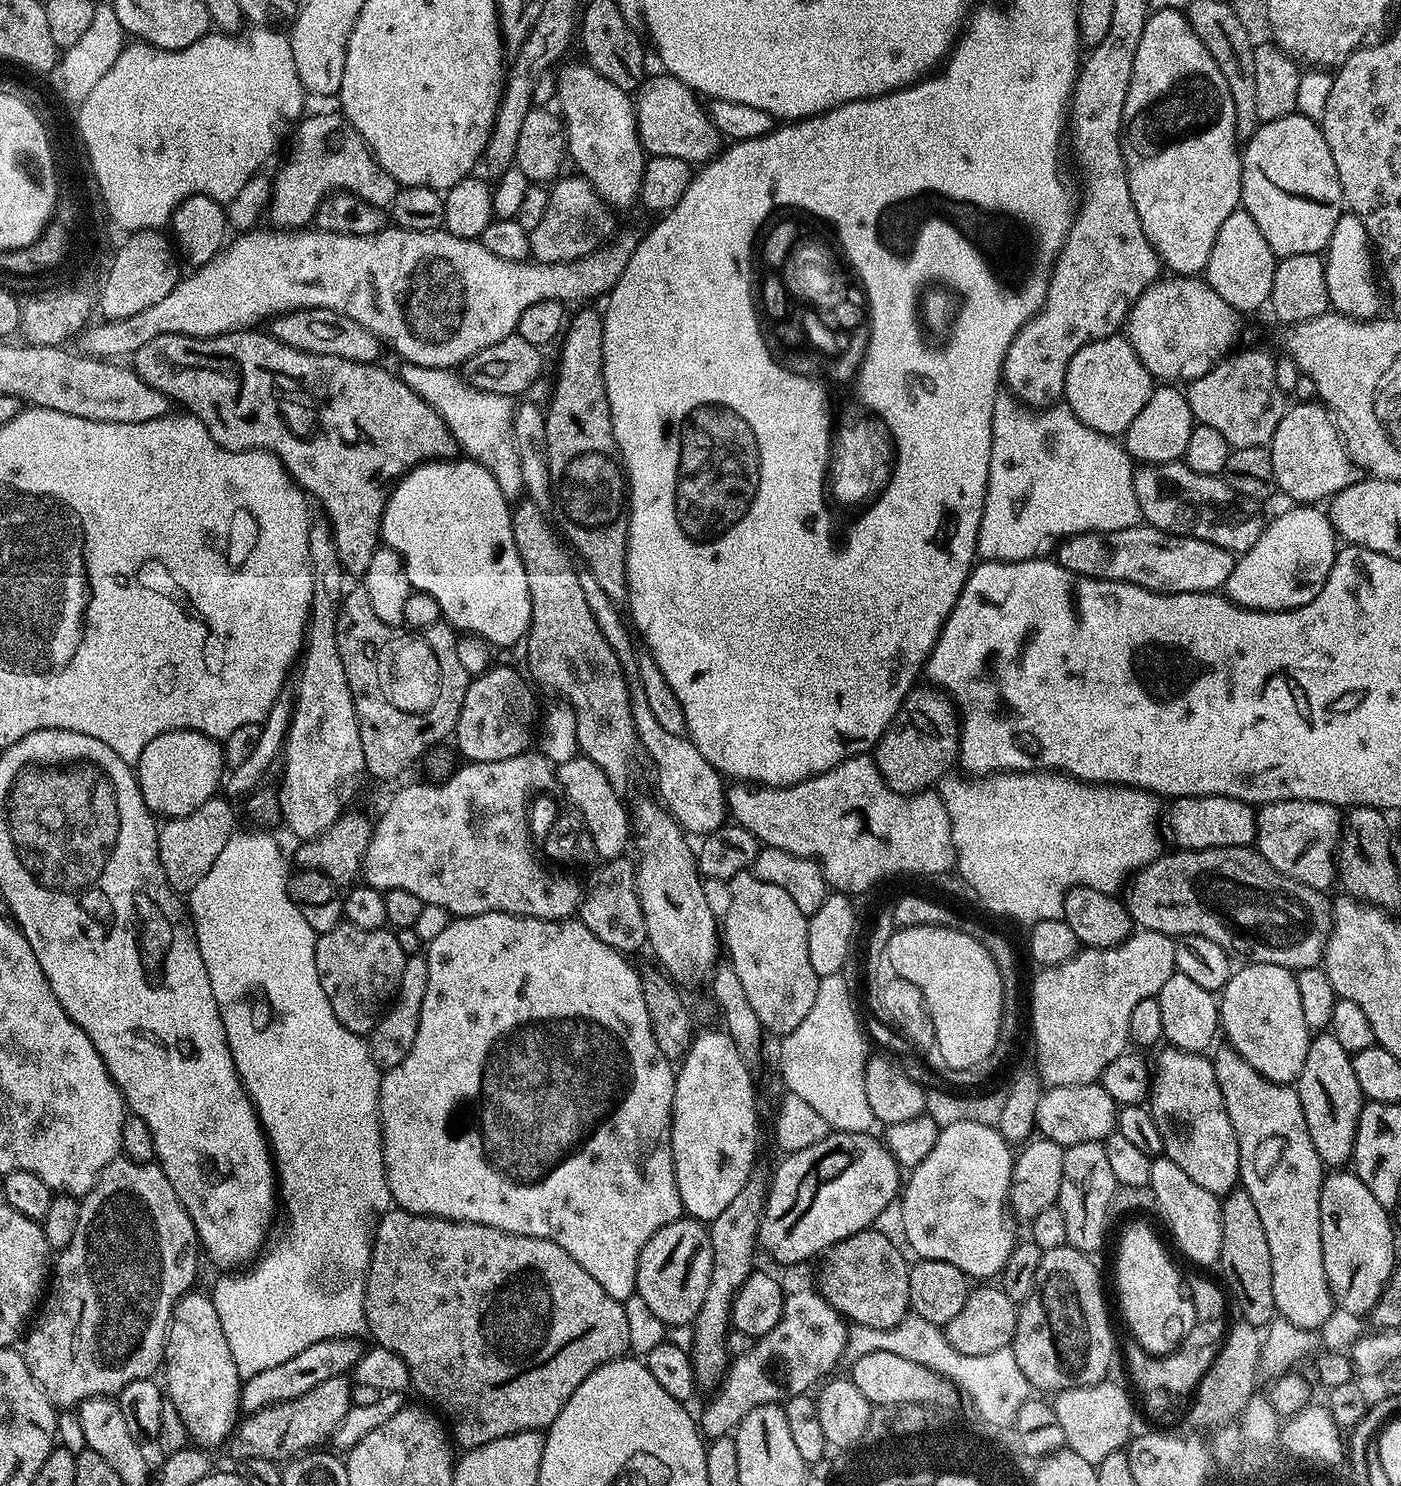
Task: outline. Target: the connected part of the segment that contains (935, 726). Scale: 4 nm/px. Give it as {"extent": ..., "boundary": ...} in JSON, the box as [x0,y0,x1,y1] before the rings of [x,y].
{"extent":[874,686,960,794],"boundary":[[[917,686],[908,693],[902,702],[898,714],[890,722],[890,726],[882,734],[882,738],[875,746],[874,759],[880,777],[895,792],[911,794],[931,789],[940,779],[949,775],[951,764],[957,763],[960,755],[960,718],[956,705],[941,689],[935,686]]]}

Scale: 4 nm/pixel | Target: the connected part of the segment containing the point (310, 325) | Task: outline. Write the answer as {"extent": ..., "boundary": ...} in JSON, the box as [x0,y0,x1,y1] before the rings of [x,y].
{"extent":[271,308,382,364],"boundary":[[[297,308],[295,312],[281,312],[271,321],[271,335],[286,346],[297,348],[299,352],[310,352],[314,356],[337,356],[350,362],[375,364],[381,358],[382,342],[366,326],[354,322],[338,310],[325,308]]]}

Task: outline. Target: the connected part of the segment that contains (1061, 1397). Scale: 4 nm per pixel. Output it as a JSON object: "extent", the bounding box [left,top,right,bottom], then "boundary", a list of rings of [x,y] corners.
{"extent":[1051,1378,1133,1465],"boundary":[[[1105,1378],[1097,1384],[1067,1388],[1064,1392],[1055,1393],[1051,1401],[1058,1426],[1062,1426],[1065,1445],[1074,1450],[1074,1454],[1079,1454],[1081,1458],[1086,1458],[1086,1462],[1095,1465],[1100,1464],[1102,1458],[1121,1451],[1133,1435],[1132,1400],[1110,1381],[1111,1379]]]}

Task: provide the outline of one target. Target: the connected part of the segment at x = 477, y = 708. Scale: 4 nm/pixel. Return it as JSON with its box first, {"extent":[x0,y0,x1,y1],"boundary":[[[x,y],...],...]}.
{"extent":[454,668,538,762],"boundary":[[[492,668],[481,676],[473,675],[469,679],[454,733],[456,748],[465,756],[465,761],[498,762],[529,751],[531,744],[528,743],[534,740],[538,708],[536,712],[533,685],[521,676],[512,668]]]}

